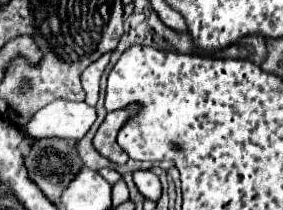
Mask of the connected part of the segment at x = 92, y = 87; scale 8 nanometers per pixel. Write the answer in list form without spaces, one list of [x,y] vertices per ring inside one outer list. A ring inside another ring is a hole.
[[[108,53],[108,55],[102,55],[102,57],[100,57],[98,61],[94,61],[88,69],[84,69],[81,75],[81,84],[82,87],[84,87],[84,91],[86,91],[86,99],[84,99],[84,101],[86,101],[90,107],[94,107],[96,101],[99,99],[102,71],[106,69],[108,59],[110,59],[110,53]]]

